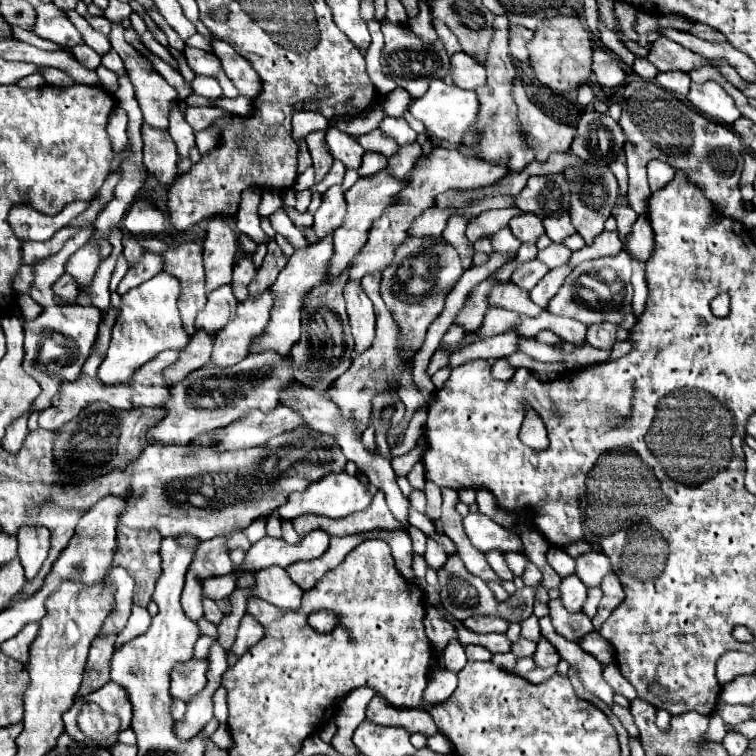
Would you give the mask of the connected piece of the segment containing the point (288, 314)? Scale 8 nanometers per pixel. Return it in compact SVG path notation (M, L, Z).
M331 236L319 240L317 244L305 248L305 250L295 250L295 254L289 258L287 266L281 270L279 278L271 286L271 290L275 290L275 306L271 308L271 322L267 324L267 330L263 330L263 334L259 334L259 338L255 338L255 342L251 342L253 344L251 352L273 350L279 356L289 356L291 346L297 344L299 336L301 336L303 300L311 288L315 288L315 286L319 286L319 282L323 282L323 276L325 276L325 270L329 266L331 256L333 256Z

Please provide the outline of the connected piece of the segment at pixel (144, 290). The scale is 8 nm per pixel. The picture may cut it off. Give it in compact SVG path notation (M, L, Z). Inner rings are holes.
M159 272L151 280L139 284L137 288L131 288L127 294L121 296L121 306L119 306L121 312L113 326L111 346L97 374L105 384L127 382L139 366L155 358L159 352L167 348L183 350L187 346L189 334L183 330L181 314L177 308L179 294L181 294L181 282L171 274Z

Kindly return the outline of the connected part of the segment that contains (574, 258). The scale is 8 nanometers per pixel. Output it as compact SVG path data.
M604 230L594 239L593 244L573 252L568 263L577 266L584 261L601 258L601 256L617 256L621 250L623 246L621 246L617 231Z

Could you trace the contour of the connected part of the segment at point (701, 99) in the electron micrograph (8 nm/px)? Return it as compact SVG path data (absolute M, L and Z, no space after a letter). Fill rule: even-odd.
M693 82L687 98L695 108L699 108L699 112L721 124L731 126L741 116L739 110L735 110L733 98L715 82L705 82L705 84Z

